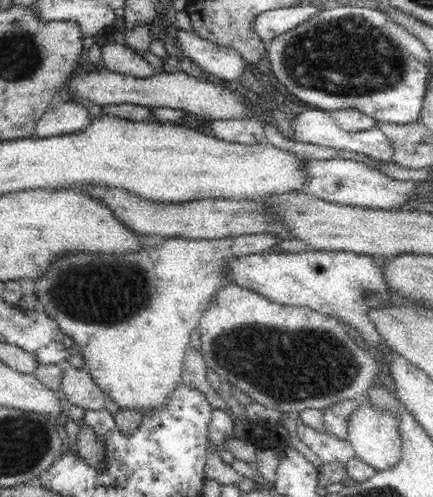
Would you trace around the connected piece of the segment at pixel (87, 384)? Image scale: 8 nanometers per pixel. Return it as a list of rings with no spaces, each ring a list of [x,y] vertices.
[[[71,366],[63,368],[63,377],[58,393],[70,405],[80,405],[83,410],[102,410],[106,395],[94,382],[90,372]]]

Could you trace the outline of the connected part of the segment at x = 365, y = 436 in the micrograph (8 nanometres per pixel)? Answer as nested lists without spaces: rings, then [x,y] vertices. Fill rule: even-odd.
[[[365,401],[356,412],[352,412],[348,440],[357,458],[376,473],[394,469],[400,463],[402,442],[398,433],[398,419],[393,412],[376,412]]]

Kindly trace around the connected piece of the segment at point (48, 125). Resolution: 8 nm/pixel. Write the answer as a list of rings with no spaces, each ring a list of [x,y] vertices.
[[[57,101],[40,117],[33,138],[79,133],[90,121],[88,111],[79,103]]]

